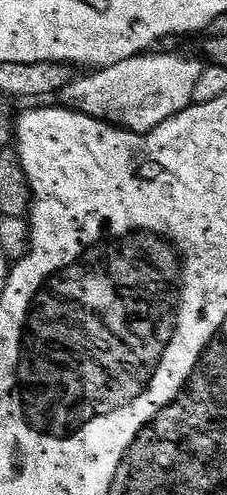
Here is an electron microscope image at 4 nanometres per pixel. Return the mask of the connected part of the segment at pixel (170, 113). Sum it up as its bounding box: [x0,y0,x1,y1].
[61,52,204,132]

